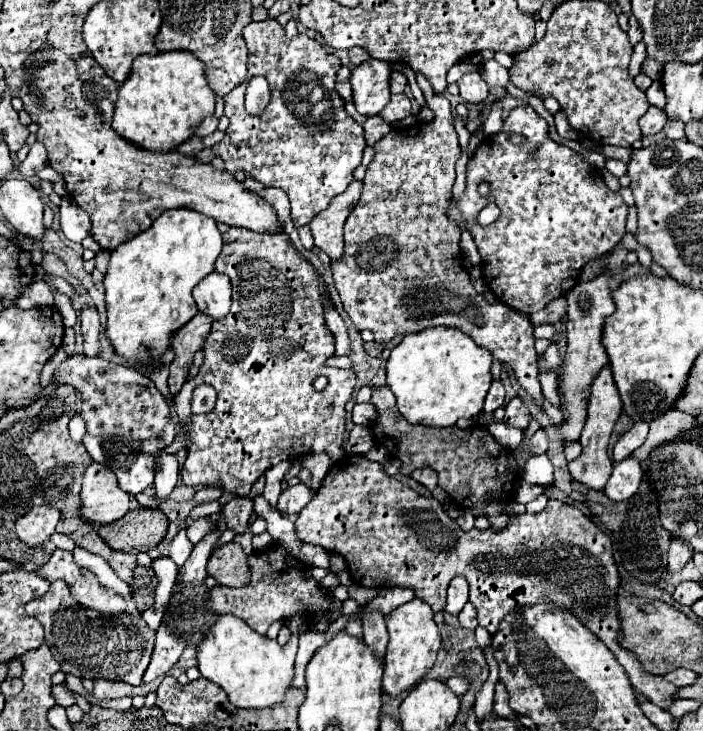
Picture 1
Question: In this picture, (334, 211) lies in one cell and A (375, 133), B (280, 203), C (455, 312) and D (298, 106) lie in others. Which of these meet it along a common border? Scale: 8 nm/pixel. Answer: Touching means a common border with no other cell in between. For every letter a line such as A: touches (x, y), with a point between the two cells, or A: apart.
A: apart
B: apart
C: touches (345, 223)
D: touches (329, 202)

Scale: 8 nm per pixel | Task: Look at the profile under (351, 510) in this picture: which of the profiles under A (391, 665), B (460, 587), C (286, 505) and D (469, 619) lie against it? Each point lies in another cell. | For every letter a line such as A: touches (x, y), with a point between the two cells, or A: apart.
A: touches (425, 602)
B: touches (448, 586)
C: touches (307, 503)
D: touches (476, 611)

